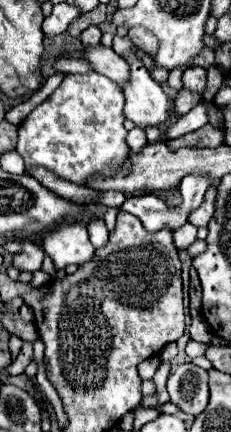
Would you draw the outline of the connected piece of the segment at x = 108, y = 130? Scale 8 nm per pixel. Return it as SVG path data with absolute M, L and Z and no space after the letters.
M100 73L66 75L60 87L20 123L16 151L22 155L26 171L46 167L76 185L86 185L94 175L112 177L130 153L122 111L124 95L108 77Z

